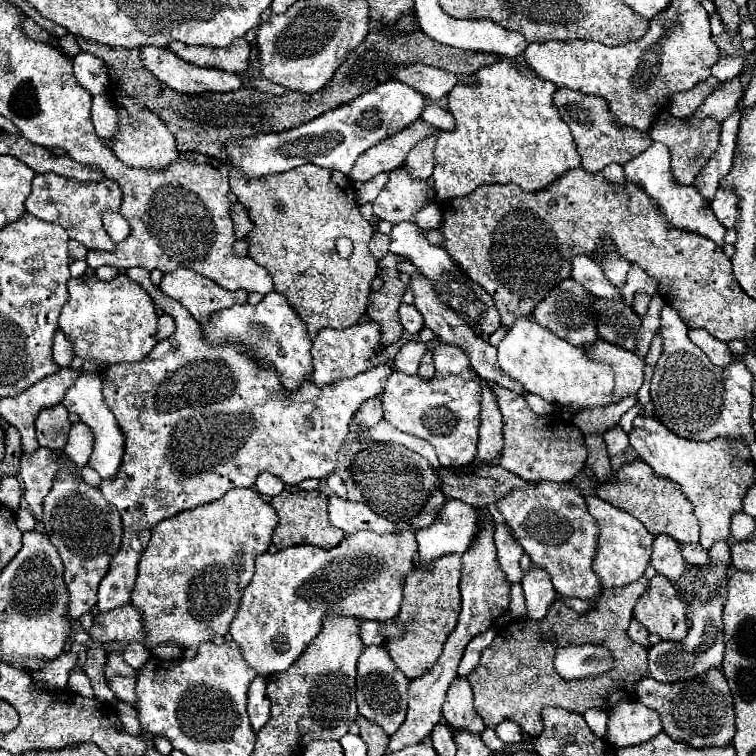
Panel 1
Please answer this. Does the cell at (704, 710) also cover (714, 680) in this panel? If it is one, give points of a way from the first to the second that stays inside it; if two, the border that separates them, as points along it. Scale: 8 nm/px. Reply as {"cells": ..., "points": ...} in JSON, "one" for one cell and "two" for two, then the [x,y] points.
{"cells":"one","points":[[709,695]]}

